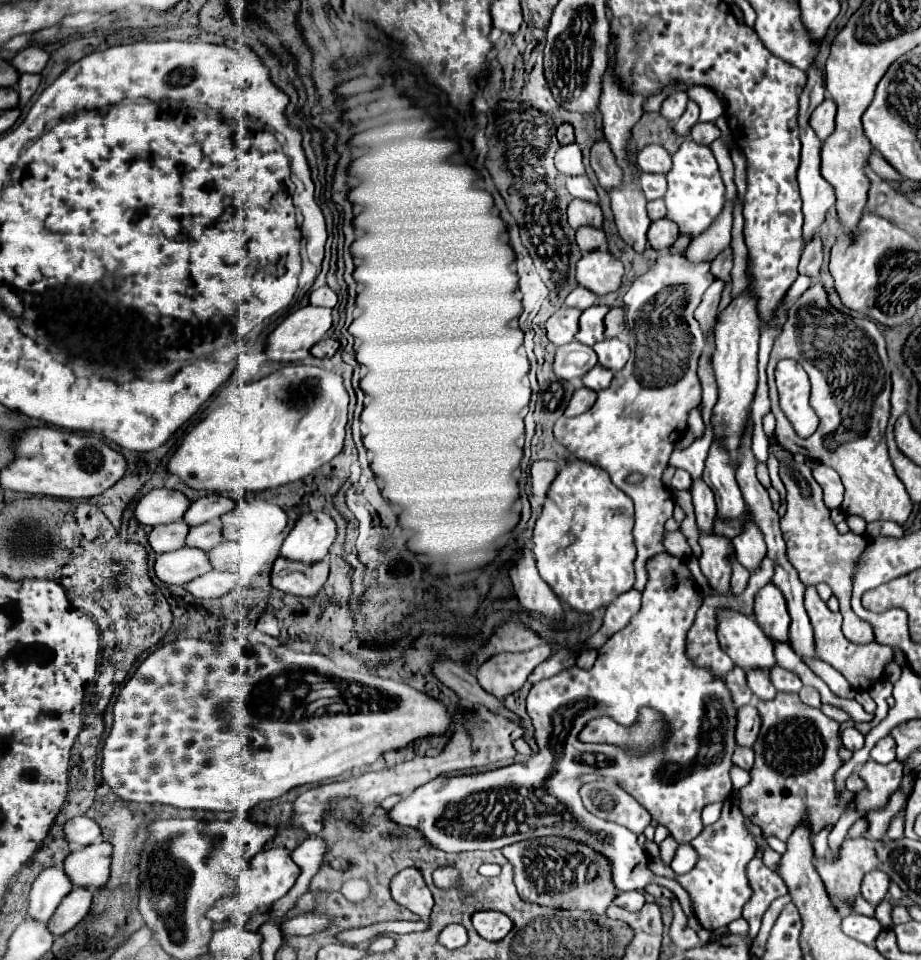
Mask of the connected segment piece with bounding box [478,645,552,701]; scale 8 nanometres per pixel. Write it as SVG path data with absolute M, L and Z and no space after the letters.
M548 645L520 653L492 655L478 667L478 681L486 691L502 701L506 695L518 691L526 683L532 669L548 655L552 655L552 649Z

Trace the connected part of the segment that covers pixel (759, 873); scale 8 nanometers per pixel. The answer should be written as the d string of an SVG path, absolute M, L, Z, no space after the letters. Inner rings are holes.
M752 859L746 865L746 877L752 887L752 897L744 905L744 919L750 925L750 937L756 937L764 911L776 897L786 895L786 885L772 869L762 863L762 859Z

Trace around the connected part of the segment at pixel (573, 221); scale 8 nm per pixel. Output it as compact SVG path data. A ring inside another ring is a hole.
M572 199L568 203L568 223L570 223L572 229L578 229L578 225L602 227L602 211L592 201Z

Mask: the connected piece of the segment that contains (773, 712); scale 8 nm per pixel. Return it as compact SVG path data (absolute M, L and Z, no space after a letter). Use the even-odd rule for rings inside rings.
M778 693L774 701L766 701L766 703L760 701L756 707L762 719L762 727L760 727L760 735L756 743L752 745L756 755L756 761L750 769L752 781L740 789L742 813L750 817L762 829L766 837L776 835L780 841L788 841L794 829L802 823L808 825L812 837L818 835L824 827L834 827L838 819L842 817L842 813L854 801L854 793L850 793L848 789L838 791L834 781L836 771L842 767L842 759L838 753L842 747L840 725L834 719L826 717L820 709L804 705L798 695L786 697L786 693Z

